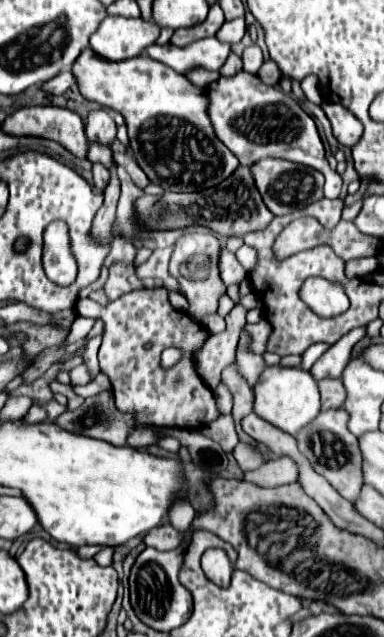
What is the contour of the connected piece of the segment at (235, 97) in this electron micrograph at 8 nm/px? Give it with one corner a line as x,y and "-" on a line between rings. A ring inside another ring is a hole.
238,72
232,78
218,78
208,86
208,114
212,118
212,126
216,136
236,154
240,164
252,166
260,158
284,158
310,168
316,168
324,174
324,196
338,198
342,190
342,178
336,170
330,168
324,144
316,130
314,120
298,106
296,100
282,94
274,86
266,86
256,74

